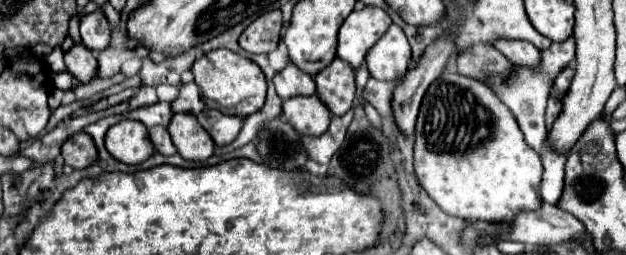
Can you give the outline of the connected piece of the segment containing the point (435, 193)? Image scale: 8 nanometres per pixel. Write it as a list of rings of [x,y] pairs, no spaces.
[[[443,72],[427,90],[423,104],[421,104],[421,112],[417,116],[417,126],[415,126],[415,174],[423,186],[423,190],[429,194],[429,198],[449,216],[461,218],[465,222],[475,222],[475,220],[483,220],[483,222],[495,222],[495,224],[513,224],[515,218],[519,216],[519,212],[527,210],[527,212],[535,212],[541,208],[543,198],[539,194],[539,186],[541,186],[541,176],[543,176],[543,164],[541,158],[533,152],[533,148],[527,146],[523,132],[513,116],[513,112],[499,100],[499,96],[495,96],[491,92],[491,88],[487,88],[483,82],[477,82],[473,78],[465,78],[457,72]]]

